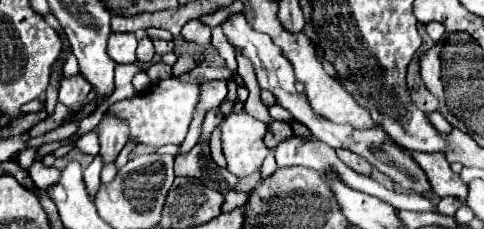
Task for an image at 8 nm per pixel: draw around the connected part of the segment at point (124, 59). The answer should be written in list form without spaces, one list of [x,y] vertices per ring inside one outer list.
[[[112,31],[108,37],[108,55],[116,61],[116,63],[134,63],[136,55],[136,37],[134,33],[116,33]]]

